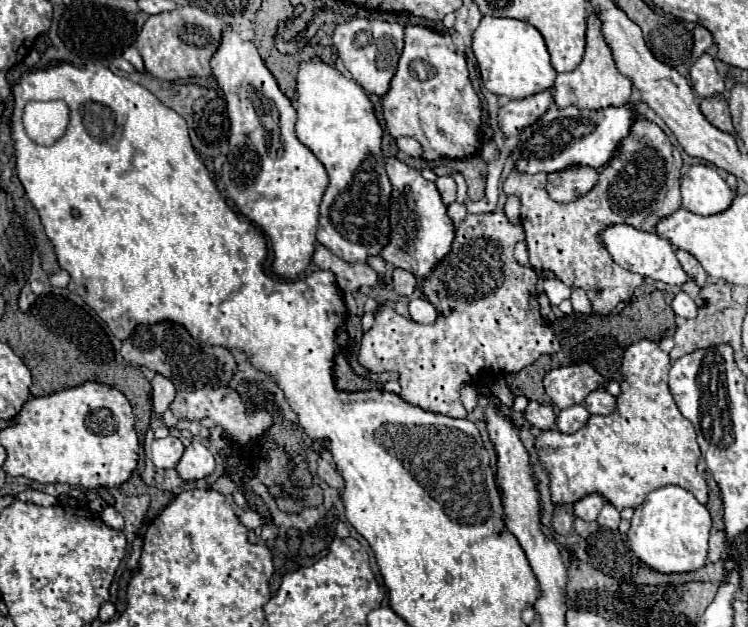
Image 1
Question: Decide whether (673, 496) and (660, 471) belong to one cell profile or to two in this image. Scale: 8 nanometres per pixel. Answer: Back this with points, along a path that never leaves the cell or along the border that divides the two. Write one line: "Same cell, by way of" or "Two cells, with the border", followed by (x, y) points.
Two cells, with the border (634, 510), (645, 501), (651, 491), (665, 487), (665, 485), (678, 485), (685, 488), (693, 493), (699, 503), (707, 506)

